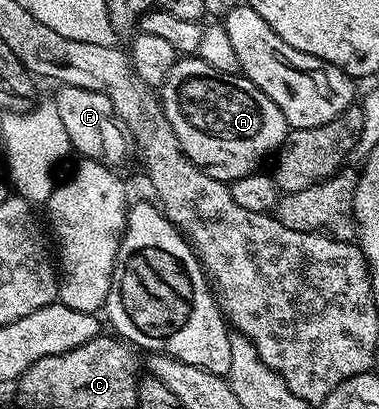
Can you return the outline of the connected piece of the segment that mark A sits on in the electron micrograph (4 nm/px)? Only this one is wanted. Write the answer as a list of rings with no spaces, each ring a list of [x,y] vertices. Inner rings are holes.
[[[197,55],[179,56],[160,87],[160,100],[186,158],[217,181],[229,183],[255,172],[262,157],[269,158],[288,132],[280,107],[256,83],[238,73],[216,71]]]

